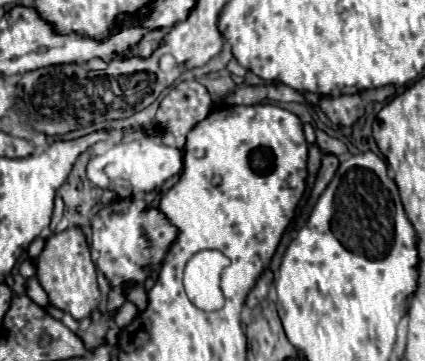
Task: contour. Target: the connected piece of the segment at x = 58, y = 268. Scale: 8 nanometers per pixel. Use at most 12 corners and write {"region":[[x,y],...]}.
{"region":[[80,228],[50,236],[36,276],[78,322],[102,292]]}

